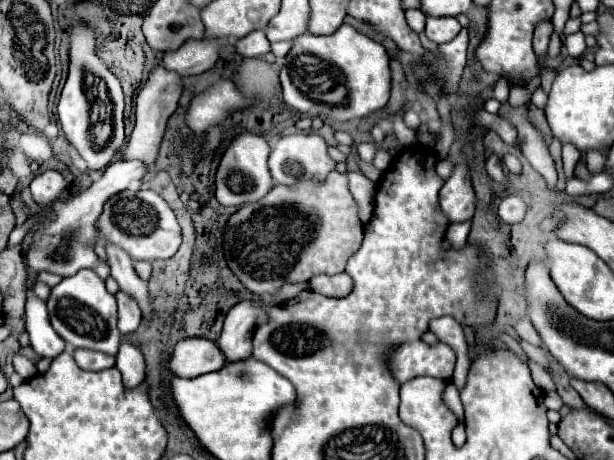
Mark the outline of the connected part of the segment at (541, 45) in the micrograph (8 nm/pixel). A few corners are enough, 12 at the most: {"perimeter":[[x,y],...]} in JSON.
{"perimeter":[[550,21],[534,29],[534,51],[546,55],[554,27]]}

